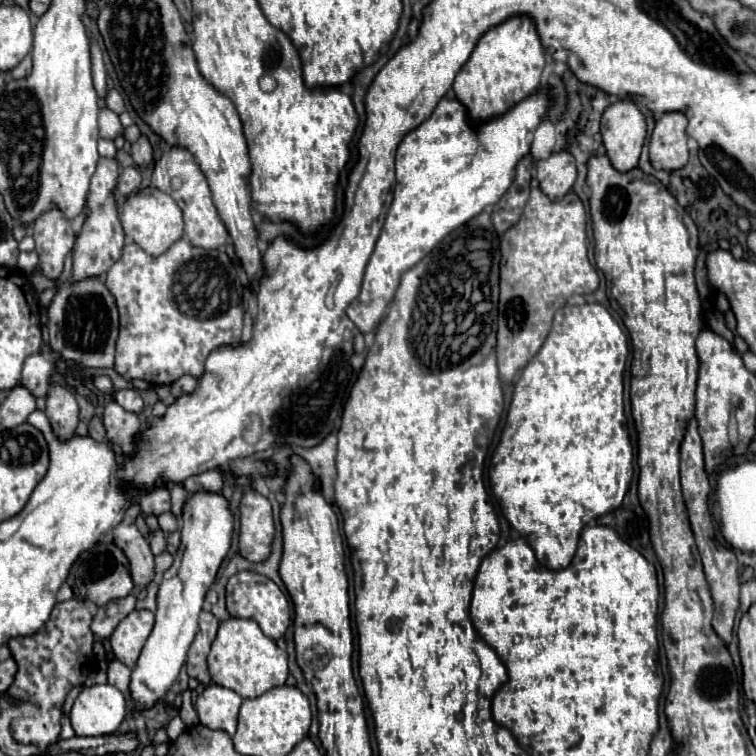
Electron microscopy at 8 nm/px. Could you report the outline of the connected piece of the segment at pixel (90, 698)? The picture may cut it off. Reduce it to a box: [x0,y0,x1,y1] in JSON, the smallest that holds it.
[70,683,126,737]

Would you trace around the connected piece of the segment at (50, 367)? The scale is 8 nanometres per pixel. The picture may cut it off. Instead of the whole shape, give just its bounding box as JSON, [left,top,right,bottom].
[22,353,56,397]

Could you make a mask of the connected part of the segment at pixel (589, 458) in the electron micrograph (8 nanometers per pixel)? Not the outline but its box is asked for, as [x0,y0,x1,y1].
[490,305,634,569]

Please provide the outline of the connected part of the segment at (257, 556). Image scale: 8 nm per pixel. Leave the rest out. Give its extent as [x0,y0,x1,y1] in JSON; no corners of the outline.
[240,489,274,561]

